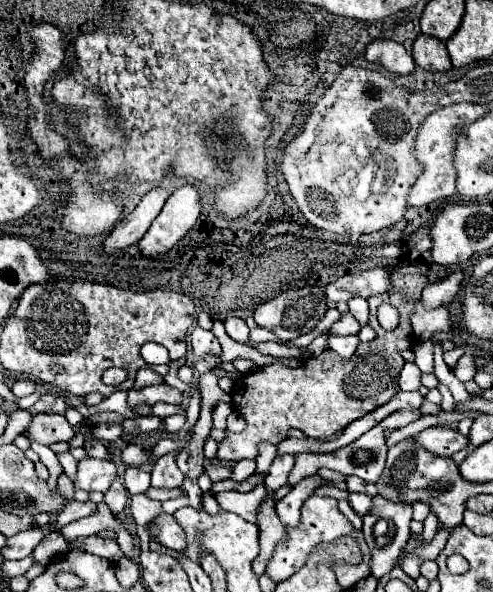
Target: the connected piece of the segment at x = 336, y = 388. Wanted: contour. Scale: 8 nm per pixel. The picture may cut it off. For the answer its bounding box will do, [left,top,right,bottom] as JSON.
[218,265,430,459]

